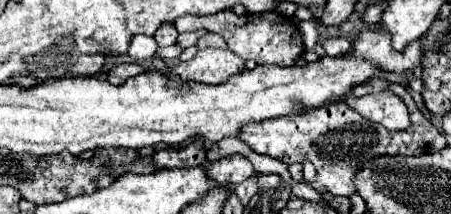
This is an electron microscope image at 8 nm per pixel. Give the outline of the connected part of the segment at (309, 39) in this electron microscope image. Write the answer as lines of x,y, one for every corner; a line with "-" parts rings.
313,21
300,22
299,30
306,50
314,49
319,39
319,33
316,30
314,22

